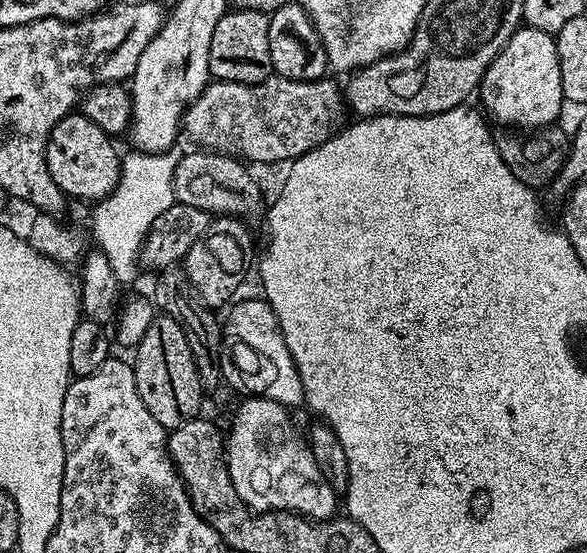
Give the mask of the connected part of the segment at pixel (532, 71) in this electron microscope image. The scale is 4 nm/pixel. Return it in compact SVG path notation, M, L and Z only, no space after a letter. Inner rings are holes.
M518 27L503 51L495 55L495 59L482 75L480 97L485 104L484 112L490 118L493 116L495 120L502 121L505 124L502 126L516 127L521 131L552 126L565 101L563 83L559 79L559 55L554 34Z

